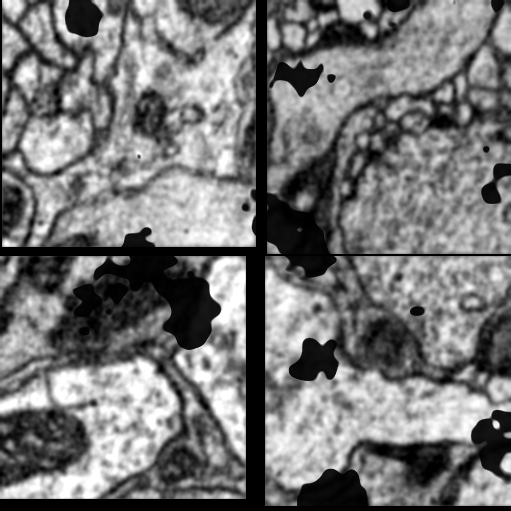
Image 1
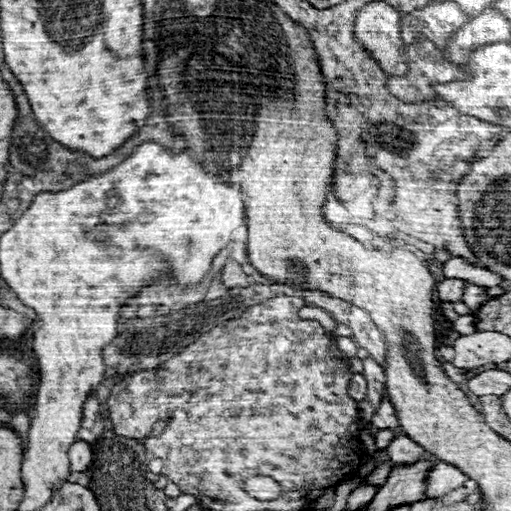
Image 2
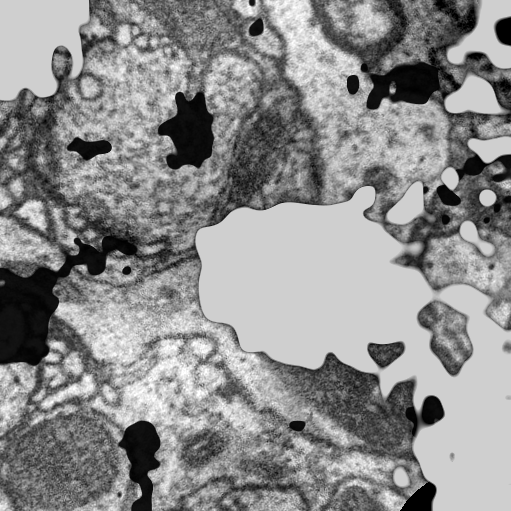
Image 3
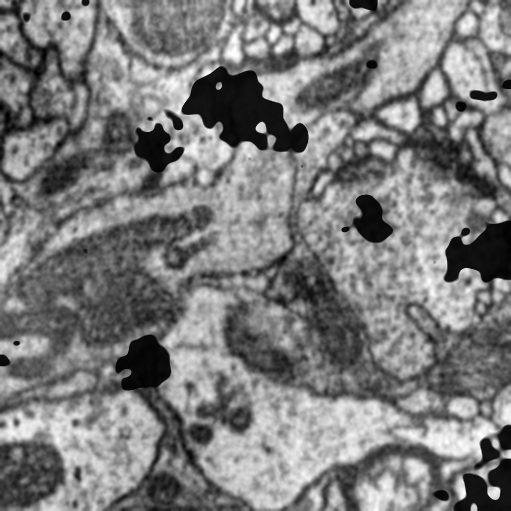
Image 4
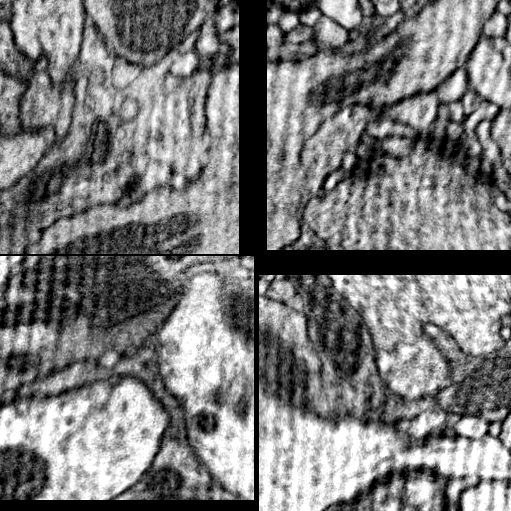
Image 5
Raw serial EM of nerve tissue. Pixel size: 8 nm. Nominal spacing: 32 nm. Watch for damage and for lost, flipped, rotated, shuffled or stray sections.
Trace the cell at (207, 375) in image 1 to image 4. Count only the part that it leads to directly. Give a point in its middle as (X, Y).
(259, 441)

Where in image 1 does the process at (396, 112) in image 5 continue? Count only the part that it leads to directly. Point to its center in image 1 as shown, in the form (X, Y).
(445, 95)

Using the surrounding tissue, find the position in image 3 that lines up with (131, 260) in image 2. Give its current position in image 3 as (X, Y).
(334, 174)

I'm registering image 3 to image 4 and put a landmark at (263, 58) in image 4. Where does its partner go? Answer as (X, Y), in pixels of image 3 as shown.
(76, 355)

